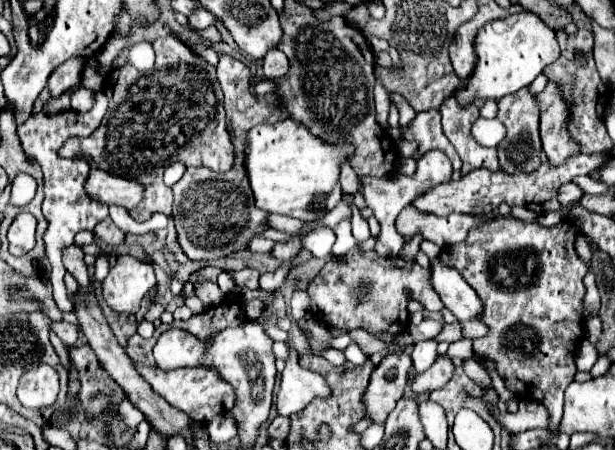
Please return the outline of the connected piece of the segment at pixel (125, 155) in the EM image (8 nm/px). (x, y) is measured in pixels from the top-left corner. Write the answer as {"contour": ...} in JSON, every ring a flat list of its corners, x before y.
{"contour":[[176,33,156,39,154,51,156,51,156,63,146,73,138,73,138,69,134,69,132,65,116,67,110,71,108,85,104,85,104,91,108,97,112,97,112,107,106,111,100,127,94,131,94,135,82,139,74,137,66,141,64,147,60,149,62,157,80,157,86,159,90,167,98,167,112,175,142,183,144,199,142,203,138,203,138,207,132,207,128,211,136,221,146,221,156,211,164,215,172,213,172,189,166,187,162,181,164,169,170,167,172,163,182,161,186,165,204,165,212,171,228,171,234,161,232,155,234,147,224,123,222,91,216,81,216,69,202,57,194,55]]}

